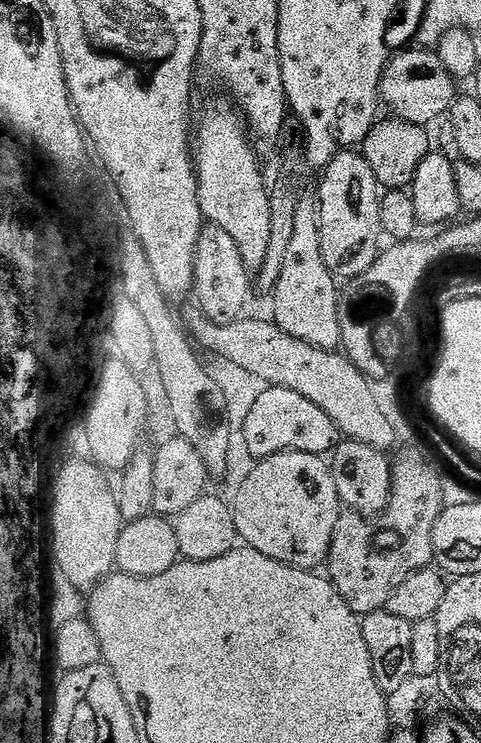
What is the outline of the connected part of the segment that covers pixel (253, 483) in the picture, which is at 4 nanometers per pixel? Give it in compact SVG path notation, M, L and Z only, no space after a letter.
M279 452L270 458L259 461L249 471L248 477L244 479L241 484L235 489L236 500L231 501L232 513L234 514L234 526L236 527L236 535L247 547L258 550L258 554L266 554L266 558L274 558L283 564L289 564L295 568L307 568L309 570L316 570L327 561L328 551L332 545L334 532L338 526L338 518L342 511L340 503L340 495L338 494L338 486L334 486L334 474L332 473L332 465L325 457L315 456L314 454L302 454L301 452Z

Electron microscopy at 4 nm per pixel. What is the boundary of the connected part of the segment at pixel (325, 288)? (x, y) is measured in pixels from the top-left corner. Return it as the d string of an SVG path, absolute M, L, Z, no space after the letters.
M301 199L298 218L294 222L294 239L286 253L286 267L282 269L282 278L278 278L278 286L270 293L274 323L286 330L286 334L310 346L339 349L340 293L336 277L322 258L320 210L317 201Z

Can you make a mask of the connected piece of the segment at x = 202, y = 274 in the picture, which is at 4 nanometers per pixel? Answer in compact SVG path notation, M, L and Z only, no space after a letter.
M208 224L200 231L198 250L196 251L196 282L194 296L200 299L200 308L207 319L216 324L229 324L241 319L252 300L254 293L254 276L242 262L242 254L238 254L238 246L234 246L234 238L226 234L217 224Z

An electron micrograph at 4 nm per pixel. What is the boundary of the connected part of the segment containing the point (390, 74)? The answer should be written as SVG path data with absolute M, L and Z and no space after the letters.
M413 49L389 59L381 80L381 99L392 108L391 113L397 119L425 127L451 111L458 95L458 84L442 66L439 53L431 49Z

